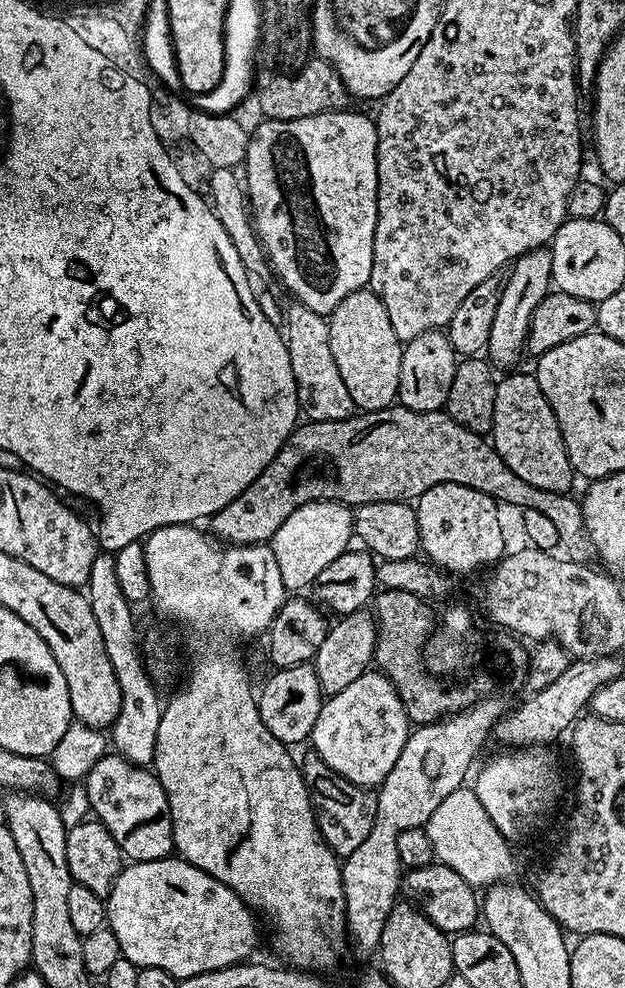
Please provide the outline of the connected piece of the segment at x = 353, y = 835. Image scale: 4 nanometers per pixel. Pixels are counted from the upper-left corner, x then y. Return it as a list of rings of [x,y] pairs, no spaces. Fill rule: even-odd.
[[[308,754],[308,757],[302,760],[302,771],[306,786],[312,793],[318,830],[326,846],[330,846],[330,850],[338,858],[354,854],[354,850],[362,846],[362,841],[370,834],[370,830],[374,830],[376,792],[342,778],[342,774],[330,770],[330,766],[326,766],[326,762],[322,762],[322,758],[315,754]]]

